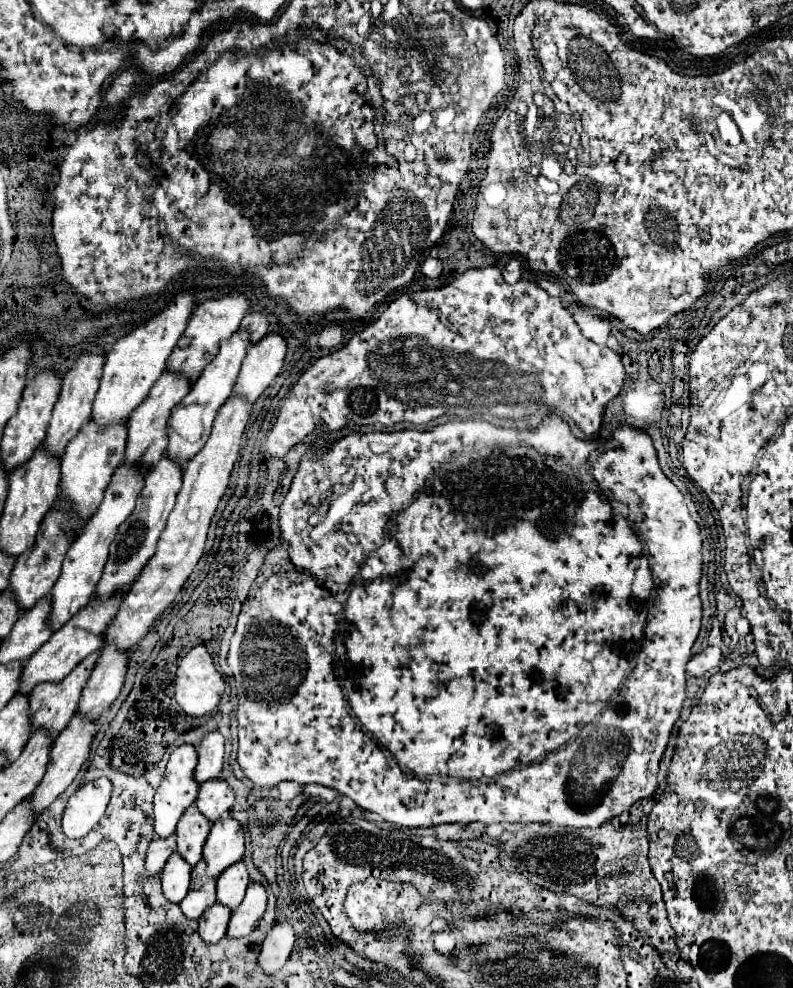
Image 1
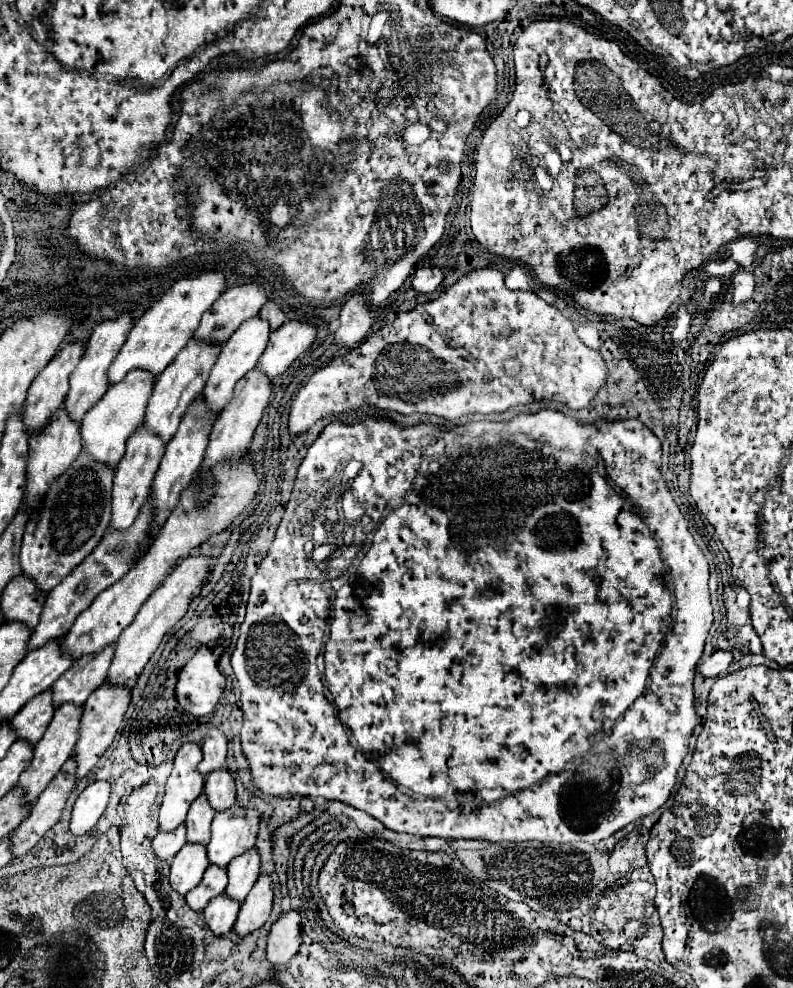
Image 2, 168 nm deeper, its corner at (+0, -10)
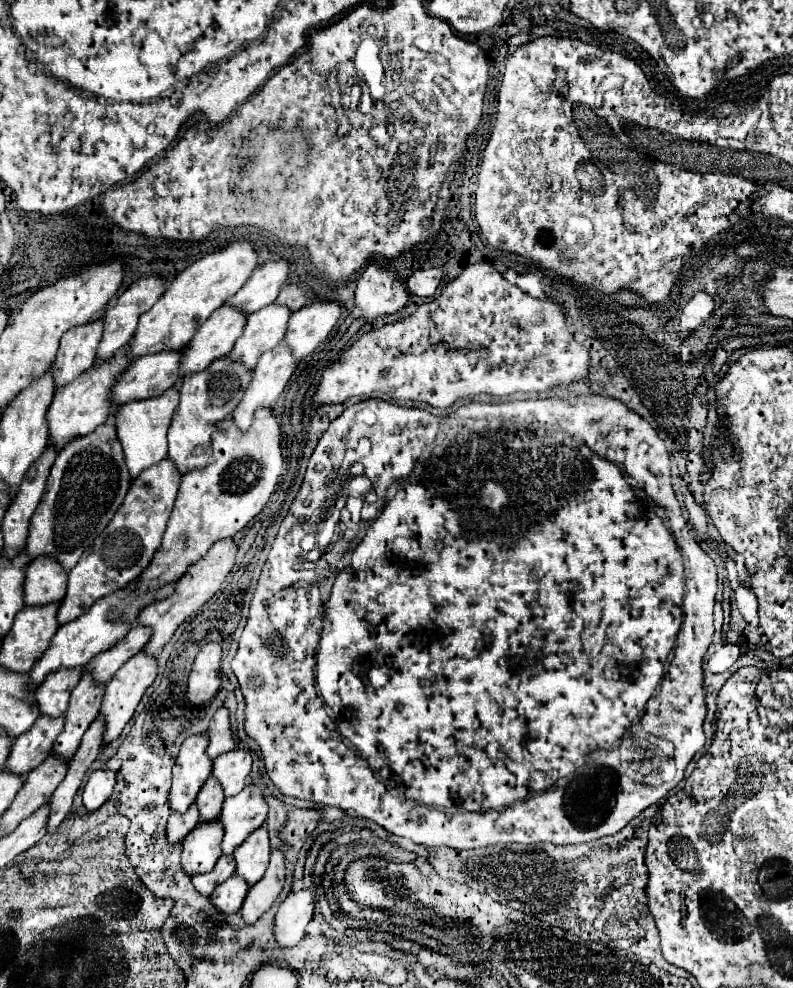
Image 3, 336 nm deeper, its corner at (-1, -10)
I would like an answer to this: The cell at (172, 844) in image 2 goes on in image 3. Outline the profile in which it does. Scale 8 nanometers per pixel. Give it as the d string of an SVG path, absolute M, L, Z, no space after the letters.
M192 804L192 806L188 808L188 812L184 812L184 814L172 812L172 814L170 814L170 820L168 820L168 828L166 828L166 832L168 832L168 842L170 842L170 844L176 844L176 842L184 840L184 836L186 836L188 832L192 832L198 822L200 822L200 812L198 812L196 804Z

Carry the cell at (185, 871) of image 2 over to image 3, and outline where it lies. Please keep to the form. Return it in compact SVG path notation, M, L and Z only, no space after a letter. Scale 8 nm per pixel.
M220 820L200 822L182 842L182 866L184 870L194 874L210 872L220 858L220 840L224 838L224 828L220 828Z

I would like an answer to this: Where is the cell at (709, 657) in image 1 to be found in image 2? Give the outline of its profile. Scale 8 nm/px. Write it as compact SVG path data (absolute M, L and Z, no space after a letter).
M717 650L707 660L703 660L699 664L699 672L701 672L701 676L719 676L719 674L723 674L729 668L731 660L733 660L731 652Z

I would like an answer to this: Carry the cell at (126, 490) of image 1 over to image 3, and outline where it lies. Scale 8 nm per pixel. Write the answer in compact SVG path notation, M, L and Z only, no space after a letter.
M172 386L168 392L164 392L164 396L156 396L156 400L136 400L136 402L132 400L132 404L124 404L124 408L120 410L120 416L116 418L116 432L122 442L126 464L132 478L136 478L142 470L166 458L168 454L166 432L174 410L178 408L178 402L180 402L180 392L176 386Z

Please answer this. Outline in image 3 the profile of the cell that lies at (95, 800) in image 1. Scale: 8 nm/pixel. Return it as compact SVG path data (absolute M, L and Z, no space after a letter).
M94 770L88 776L88 782L84 786L84 806L86 810L98 810L112 794L114 790L114 772L112 770Z

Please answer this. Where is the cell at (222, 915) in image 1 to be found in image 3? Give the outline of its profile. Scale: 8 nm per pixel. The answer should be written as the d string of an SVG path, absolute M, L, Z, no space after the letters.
M232 876L228 880L224 880L210 896L212 904L222 910L224 914L234 914L240 910L244 898L246 898L246 892L248 892L248 884L242 876Z

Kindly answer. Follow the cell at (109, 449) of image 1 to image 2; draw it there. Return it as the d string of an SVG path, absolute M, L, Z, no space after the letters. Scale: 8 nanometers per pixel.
M145 370L131 372L125 376L125 380L121 380L121 384L113 384L105 392L105 396L85 414L81 428L79 428L81 440L83 440L83 452L87 452L95 462L107 464L111 470L117 468L117 464L121 462L125 454L127 440L143 424L145 406L147 406L147 400L155 384L153 380L155 378Z

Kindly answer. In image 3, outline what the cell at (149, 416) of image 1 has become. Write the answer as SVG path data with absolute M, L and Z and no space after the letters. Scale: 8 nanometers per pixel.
M222 306L220 310L212 312L212 316L198 328L188 348L184 348L180 376L200 372L208 368L214 358L228 354L240 332L244 332L244 320L248 320L248 314L236 308Z

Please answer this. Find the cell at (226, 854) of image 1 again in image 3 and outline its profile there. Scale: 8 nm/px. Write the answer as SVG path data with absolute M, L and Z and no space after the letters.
M248 784L236 796L228 796L220 814L220 822L226 830L222 840L222 852L232 854L250 832L254 832L266 822L266 814L268 804L262 796L260 786L256 784Z

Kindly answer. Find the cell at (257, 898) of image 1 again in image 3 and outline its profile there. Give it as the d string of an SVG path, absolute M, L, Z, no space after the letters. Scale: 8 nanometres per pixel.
M272 848L270 864L268 864L264 878L260 882L256 882L254 886L250 886L246 900L240 908L246 924L254 924L266 910L270 910L270 906L274 904L274 900L282 892L282 886L286 880L284 870L286 870L284 852L278 848Z

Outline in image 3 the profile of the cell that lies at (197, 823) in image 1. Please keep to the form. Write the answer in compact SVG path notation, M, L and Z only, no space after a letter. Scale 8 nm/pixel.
M210 776L204 782L204 786L202 786L202 790L198 792L198 798L196 798L196 804L198 804L202 820L214 820L214 818L218 818L224 798L226 796L224 796L224 790L220 788L218 780L214 776Z

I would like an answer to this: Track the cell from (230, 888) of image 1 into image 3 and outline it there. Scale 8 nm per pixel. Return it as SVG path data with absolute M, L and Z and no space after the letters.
M266 826L258 828L236 848L234 852L236 858L236 874L246 878L250 886L254 886L266 872L268 868L268 858L270 858L270 842L268 842L268 830Z

